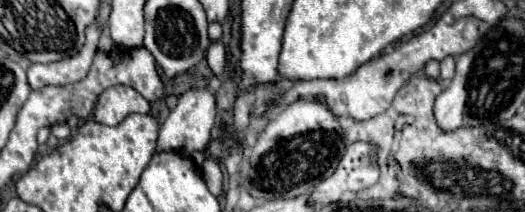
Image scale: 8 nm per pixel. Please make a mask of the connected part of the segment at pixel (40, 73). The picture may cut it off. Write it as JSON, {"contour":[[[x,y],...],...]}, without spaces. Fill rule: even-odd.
{"contour":[[[96,25],[88,27],[86,31],[86,43],[82,47],[82,51],[78,51],[72,59],[62,59],[56,63],[34,63],[28,67],[28,83],[32,89],[40,89],[46,85],[68,85],[68,83],[76,83],[82,81],[90,67],[92,67],[92,59],[98,51],[98,37],[100,37],[100,29]]]}

